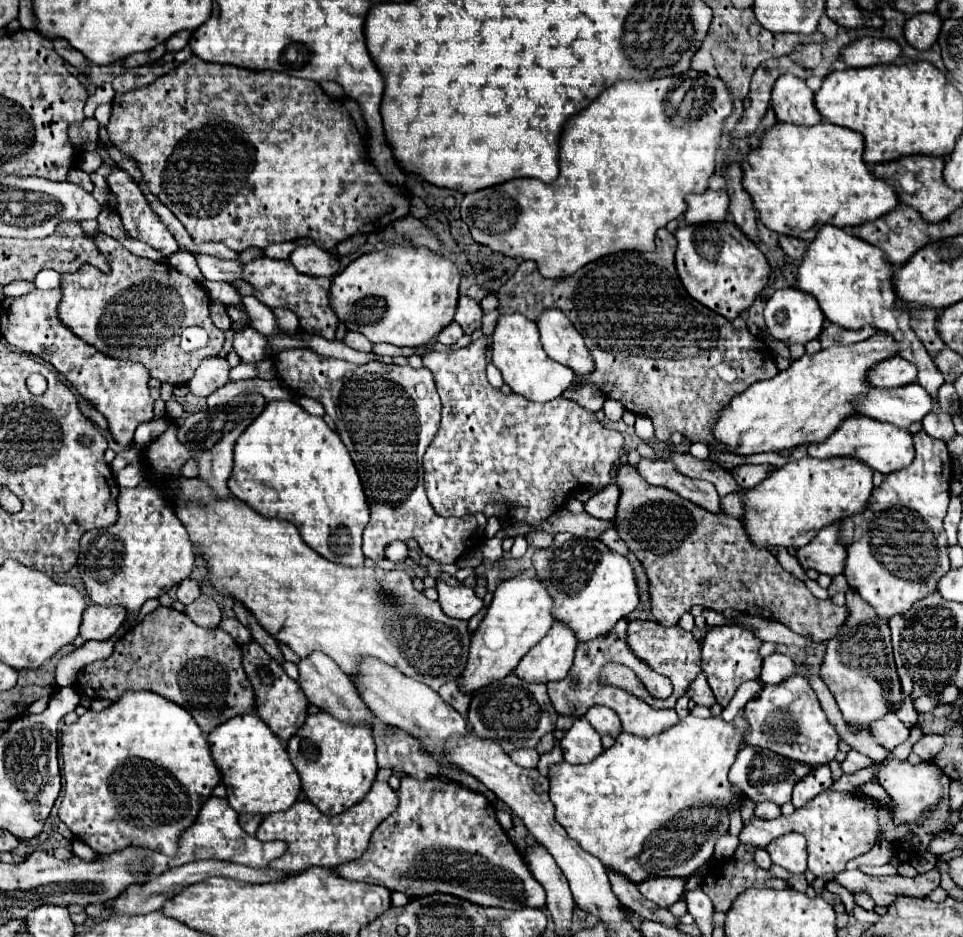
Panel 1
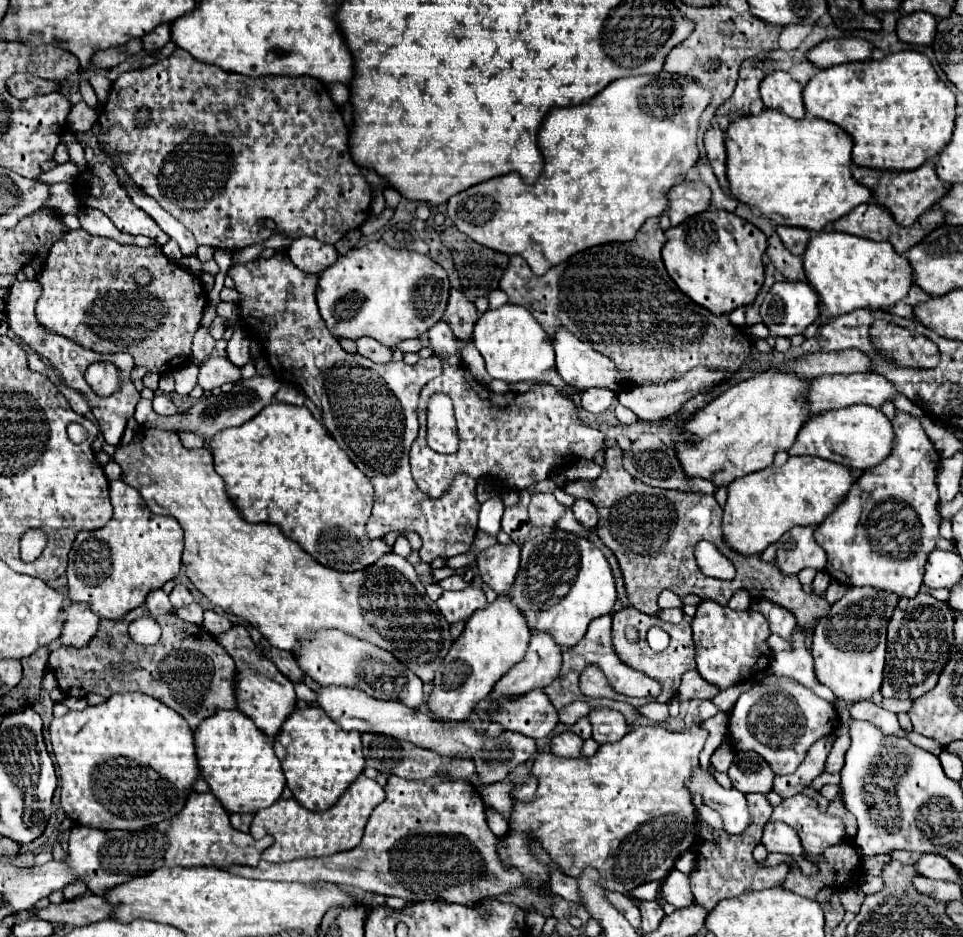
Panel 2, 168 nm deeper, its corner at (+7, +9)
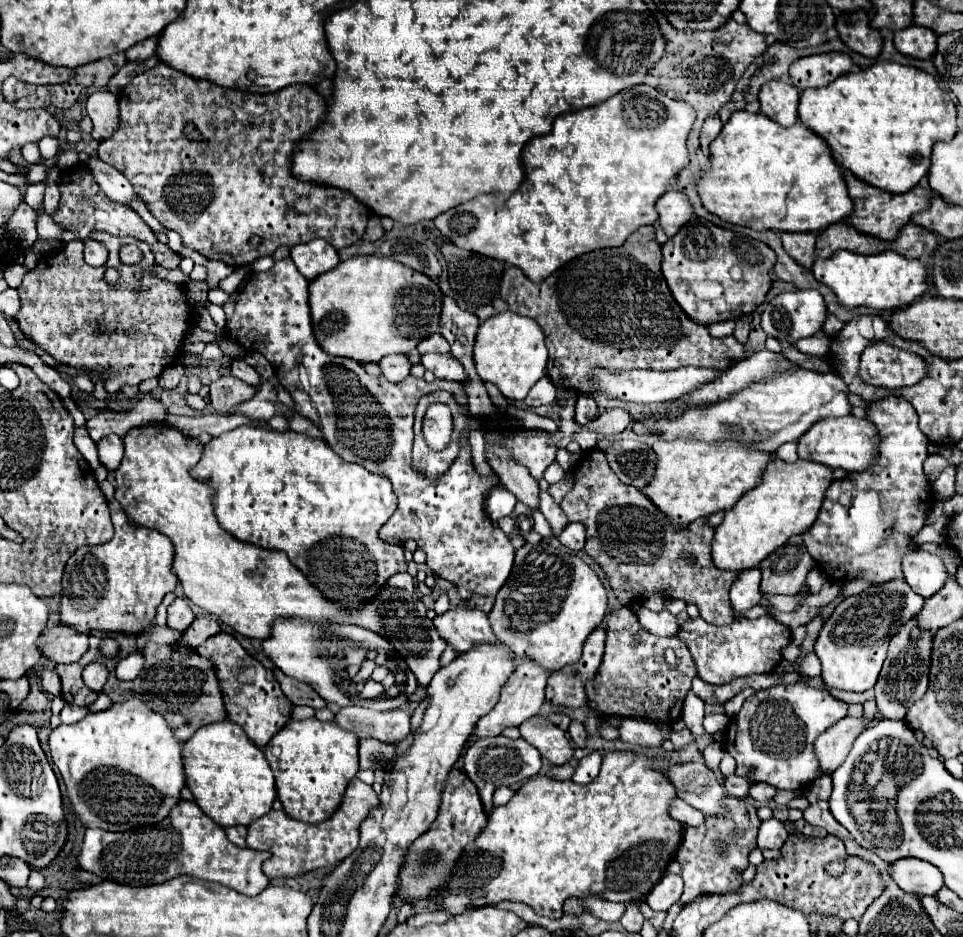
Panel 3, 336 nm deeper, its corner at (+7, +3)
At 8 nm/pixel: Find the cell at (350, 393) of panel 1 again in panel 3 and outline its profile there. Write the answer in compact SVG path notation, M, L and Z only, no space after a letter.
M290 258L278 260L266 272L248 274L234 292L234 298L230 294L230 300L222 308L226 312L228 338L238 342L246 352L250 340L252 348L264 354L274 370L282 370L284 388L286 380L296 380L298 366L306 366L310 380L308 396L320 414L320 430L330 448L346 462L362 466L370 464L368 472L392 482L400 504L380 528L380 538L390 544L404 544L410 538L416 540L418 548L426 552L426 566L436 576L454 582L462 600L470 598L472 592L496 596L510 576L514 546L508 536L500 528L494 530L490 518L486 518L484 492L486 486L492 486L492 480L476 474L468 448L460 452L452 470L448 470L438 484L422 480L412 468L412 422L418 398L434 390L448 390L458 396L466 408L462 384L442 378L426 382L412 374L402 382L392 384L382 376L370 376L364 366L352 358L322 352L322 346L312 332L308 280L298 272Z

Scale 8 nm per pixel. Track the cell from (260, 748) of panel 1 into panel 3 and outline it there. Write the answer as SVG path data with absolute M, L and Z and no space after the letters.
M232 720L206 724L184 742L182 748L186 784L194 794L198 806L222 828L258 820L268 814L276 800L274 772L264 756L264 750L250 744L246 732Z

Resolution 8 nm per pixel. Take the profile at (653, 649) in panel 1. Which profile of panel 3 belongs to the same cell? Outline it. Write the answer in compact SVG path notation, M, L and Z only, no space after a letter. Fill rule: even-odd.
M630 608L614 610L608 616L604 662L594 682L588 682L586 688L590 704L604 716L628 716L644 718L654 724L672 724L682 712L682 702L690 690L692 678L696 678L696 666L692 654L686 648L686 642L678 636L660 638L642 630L636 614ZM634 634L642 636L640 644L632 642ZM666 648L672 648L676 652L676 668L670 668L664 660Z

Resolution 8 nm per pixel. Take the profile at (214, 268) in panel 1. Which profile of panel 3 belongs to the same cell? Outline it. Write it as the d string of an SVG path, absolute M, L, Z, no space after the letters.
M90 158L90 160L88 160L88 168L90 168L90 172L94 174L94 178L96 178L98 186L102 188L102 192L104 192L110 200L114 200L114 202L118 202L118 204L122 204L122 206L130 206L132 200L140 200L140 198L136 196L134 188L130 186L130 182L126 180L126 176L122 176L114 166L104 164L104 162L98 160L98 158Z

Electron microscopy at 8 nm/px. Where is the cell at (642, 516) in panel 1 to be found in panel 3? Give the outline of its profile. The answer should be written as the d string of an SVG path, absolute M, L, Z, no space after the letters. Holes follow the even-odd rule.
M590 450L586 456L582 456L582 460L580 460L578 466L576 466L576 470L572 468L572 474L576 476L576 484L574 484L574 488L562 498L562 504L560 504L560 506L562 506L562 510L566 512L568 522L582 522L582 524L586 526L586 538L588 538L588 540L586 540L586 552L602 566L602 570L606 572L606 576L608 576L608 580L610 580L610 586L612 586L612 590L614 590L614 594L616 594L616 598L618 598L618 602L620 602L622 606L642 604L642 602L644 602L644 596L658 592L658 594L662 594L664 598L680 598L680 600L684 600L686 604L694 604L694 606L700 610L700 616L702 616L706 622L710 622L710 624L726 626L726 624L732 624L732 622L734 622L734 610L732 610L732 604L730 604L730 600L728 600L728 590L730 590L732 582L738 578L738 572L734 572L734 570L720 570L720 568L714 566L714 562L712 562L712 540L715 529L708 524L708 518L698 518L698 520L694 520L692 524L688 524L688 526L684 526L684 528L676 528L676 526L672 524L672 520L670 520L660 508L656 508L654 502L650 502L650 498L646 498L638 488L626 486L626 484L622 484L622 482L618 480L618 476L616 476L616 474L612 472L612 468L608 466L606 454L604 454L602 450ZM686 556L694 556L696 562L690 562Z

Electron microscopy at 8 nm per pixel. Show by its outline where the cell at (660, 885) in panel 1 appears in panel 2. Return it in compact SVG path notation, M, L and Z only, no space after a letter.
M648 882L648 884L642 884L642 886L634 888L630 892L630 896L634 900L656 900L658 892L660 892L660 882Z

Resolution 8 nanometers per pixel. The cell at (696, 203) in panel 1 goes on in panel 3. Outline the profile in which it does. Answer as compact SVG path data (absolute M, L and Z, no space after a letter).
M676 190L666 192L656 202L656 210L660 214L660 226L664 228L668 238L674 236L678 232L678 228L682 228L694 216L694 208L692 208L688 196L684 192L676 192Z

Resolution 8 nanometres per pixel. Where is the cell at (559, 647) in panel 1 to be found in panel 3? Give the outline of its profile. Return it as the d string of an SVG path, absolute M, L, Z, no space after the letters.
M528 656L516 658L514 674L502 686L502 694L500 694L498 704L486 716L482 716L478 720L476 730L474 730L476 736L478 738L482 738L482 736L498 736L506 726L520 726L528 718L536 716L540 712L540 706L544 704L544 688L546 688L548 676L550 676L550 672L546 668L542 668L536 660L532 660Z

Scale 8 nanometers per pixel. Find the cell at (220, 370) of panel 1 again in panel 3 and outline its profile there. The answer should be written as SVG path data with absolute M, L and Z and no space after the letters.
M220 376L218 380L210 382L210 402L214 406L216 412L220 414L228 414L230 408L234 408L236 404L248 400L250 396L254 396L254 386L234 378L234 376Z

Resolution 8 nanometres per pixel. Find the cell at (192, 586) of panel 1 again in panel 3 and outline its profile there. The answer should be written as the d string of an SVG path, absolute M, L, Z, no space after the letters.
M176 598L170 606L168 606L168 626L170 628L178 628L178 630L186 630L192 620L194 620L194 612L188 606L188 602L184 598Z

